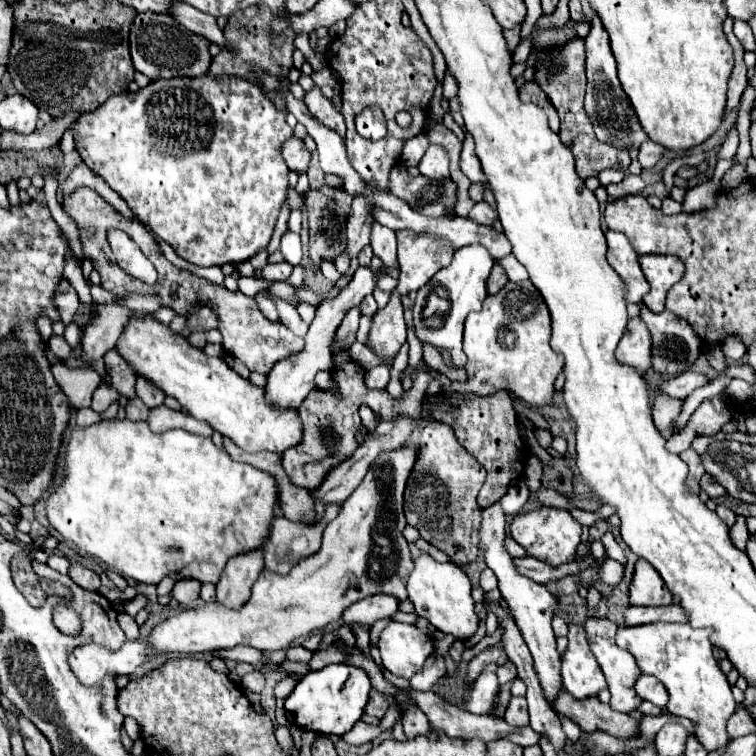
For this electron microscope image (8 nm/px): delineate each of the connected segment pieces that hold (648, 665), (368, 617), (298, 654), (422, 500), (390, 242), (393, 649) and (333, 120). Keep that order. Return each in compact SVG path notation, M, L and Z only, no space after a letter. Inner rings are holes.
M654 622L642 626L618 626L616 644L636 658L642 672L654 674L664 682L670 694L666 712L694 722L694 738L706 746L708 752L714 752L728 746L732 740L726 732L726 722L736 712L736 702L726 674L720 670L712 654L708 636L710 630L696 630L690 624Z
M376 594L370 598L364 598L362 602L354 602L342 616L348 626L352 624L366 624L372 626L376 620L392 618L398 610L398 600L390 598L388 594Z
M292 646L286 652L286 660L288 662L304 662L306 664L306 662L310 662L310 658L312 658L312 652L302 648L302 646Z
M428 422L420 432L420 456L414 466L404 492L404 516L410 526L420 532L428 544L446 552L450 562L464 566L478 556L478 528L482 522L482 508L476 496L486 478L486 470L474 456L456 440L450 426L442 422Z
M374 224L372 226L372 242L370 242L374 254L382 260L384 266L388 268L398 268L398 260L396 260L396 236L394 230L382 226L382 224Z
M390 622L382 630L378 648L384 668L402 678L412 678L422 670L424 660L434 650L430 636L422 634L414 624L402 622Z
M314 86L314 90L306 94L306 106L308 106L308 110L310 110L326 128L334 130L336 134L340 134L340 136L344 138L344 134L346 134L344 118L342 118L342 114L332 106L332 102L322 96L322 92L320 92L318 86Z

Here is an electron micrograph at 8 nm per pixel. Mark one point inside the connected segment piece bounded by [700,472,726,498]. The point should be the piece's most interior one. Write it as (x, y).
(707, 483)

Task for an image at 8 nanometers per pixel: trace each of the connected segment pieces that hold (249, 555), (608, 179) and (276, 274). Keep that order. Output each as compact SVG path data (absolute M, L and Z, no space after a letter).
M252 550L230 558L220 582L216 584L216 602L238 610L250 598L250 588L258 580L262 566L262 550Z
M605 169L601 171L597 177L601 183L601 186L606 187L609 184L621 182L624 179L624 172L613 169Z
M280 262L280 264L266 264L262 270L262 278L264 280L274 280L274 282L284 282L290 272L292 272L292 266L288 262Z

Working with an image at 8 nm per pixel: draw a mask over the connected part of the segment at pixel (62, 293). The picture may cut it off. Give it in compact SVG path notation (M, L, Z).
M62 280L62 282L58 284L58 288L56 288L54 300L56 300L54 306L60 310L60 312L58 312L58 314L60 314L60 320L62 320L64 324L70 324L70 322L72 322L72 316L74 316L74 312L76 312L76 308L78 308L78 304L80 304L76 290L74 290L66 280Z

